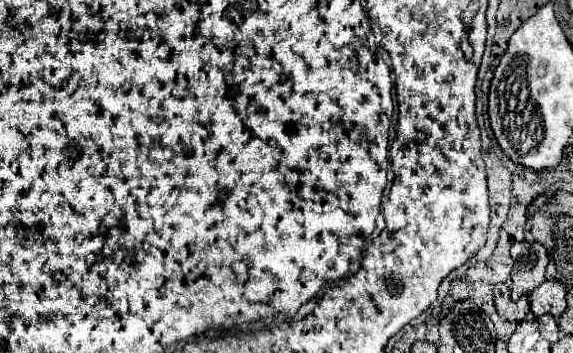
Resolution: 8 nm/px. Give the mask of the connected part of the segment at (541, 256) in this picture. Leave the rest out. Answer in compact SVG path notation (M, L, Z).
M519 241L511 247L511 259L511 297L519 299L523 293L531 293L545 281L545 267L549 263L547 249L537 241Z

